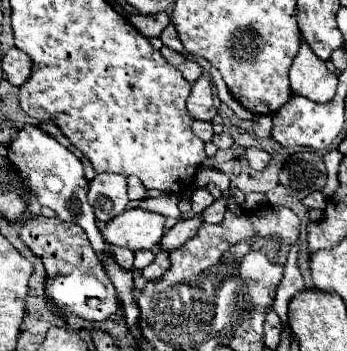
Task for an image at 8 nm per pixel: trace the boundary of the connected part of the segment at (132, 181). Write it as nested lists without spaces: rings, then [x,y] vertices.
[[[129,178],[129,200],[139,200],[145,198],[147,190],[141,186],[141,182],[137,178]]]

